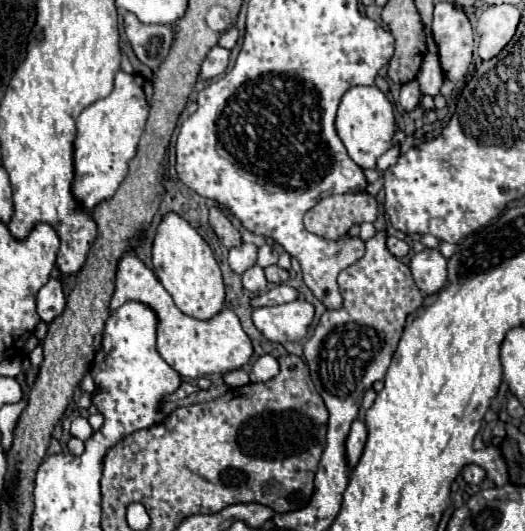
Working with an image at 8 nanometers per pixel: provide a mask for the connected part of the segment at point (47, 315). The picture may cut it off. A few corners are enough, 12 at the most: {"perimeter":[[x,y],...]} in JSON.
{"perimeter":[[51,276],[37,294],[37,312],[47,324],[65,308],[59,278]]}

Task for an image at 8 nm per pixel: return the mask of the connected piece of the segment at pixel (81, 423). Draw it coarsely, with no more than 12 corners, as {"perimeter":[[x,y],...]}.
{"perimeter":[[77,416],[71,422],[71,434],[87,440],[93,434],[87,418]]}

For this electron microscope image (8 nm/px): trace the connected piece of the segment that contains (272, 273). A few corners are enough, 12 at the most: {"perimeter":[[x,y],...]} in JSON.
{"perimeter":[[267,266],[265,276],[271,284],[283,284],[289,274],[279,266]]}

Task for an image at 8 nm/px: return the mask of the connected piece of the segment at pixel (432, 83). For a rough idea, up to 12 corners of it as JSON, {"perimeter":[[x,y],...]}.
{"perimeter":[[425,54],[417,82],[423,94],[441,90],[443,70],[437,54]]}

